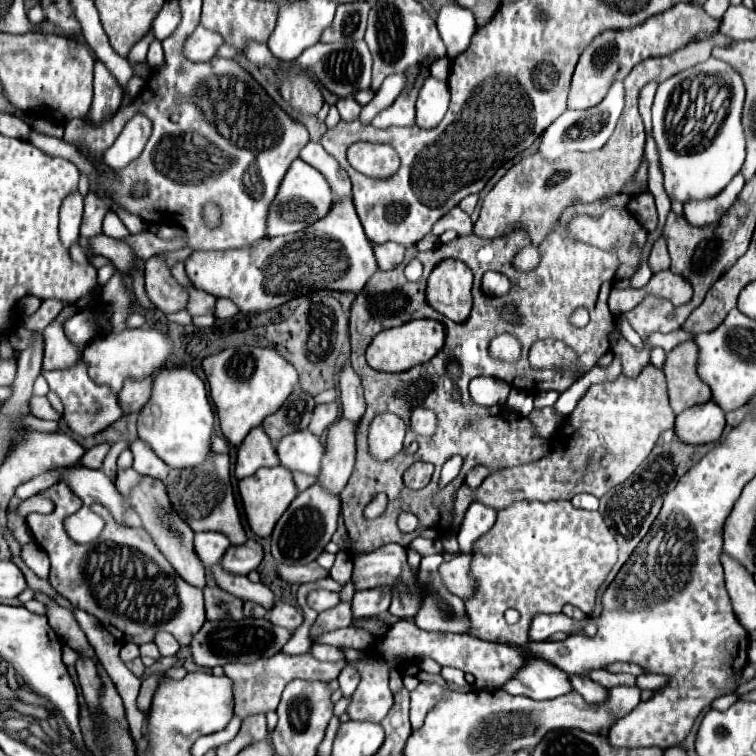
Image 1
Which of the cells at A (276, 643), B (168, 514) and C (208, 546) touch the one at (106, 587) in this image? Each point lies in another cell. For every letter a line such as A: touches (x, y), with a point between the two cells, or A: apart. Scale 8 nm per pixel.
A: touches (197, 632)
B: touches (168, 559)
C: apart

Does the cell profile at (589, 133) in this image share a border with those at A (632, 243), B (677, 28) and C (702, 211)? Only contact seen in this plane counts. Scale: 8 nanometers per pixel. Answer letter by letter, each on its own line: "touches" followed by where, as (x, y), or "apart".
A: apart
B: touches (599, 102)
C: apart

